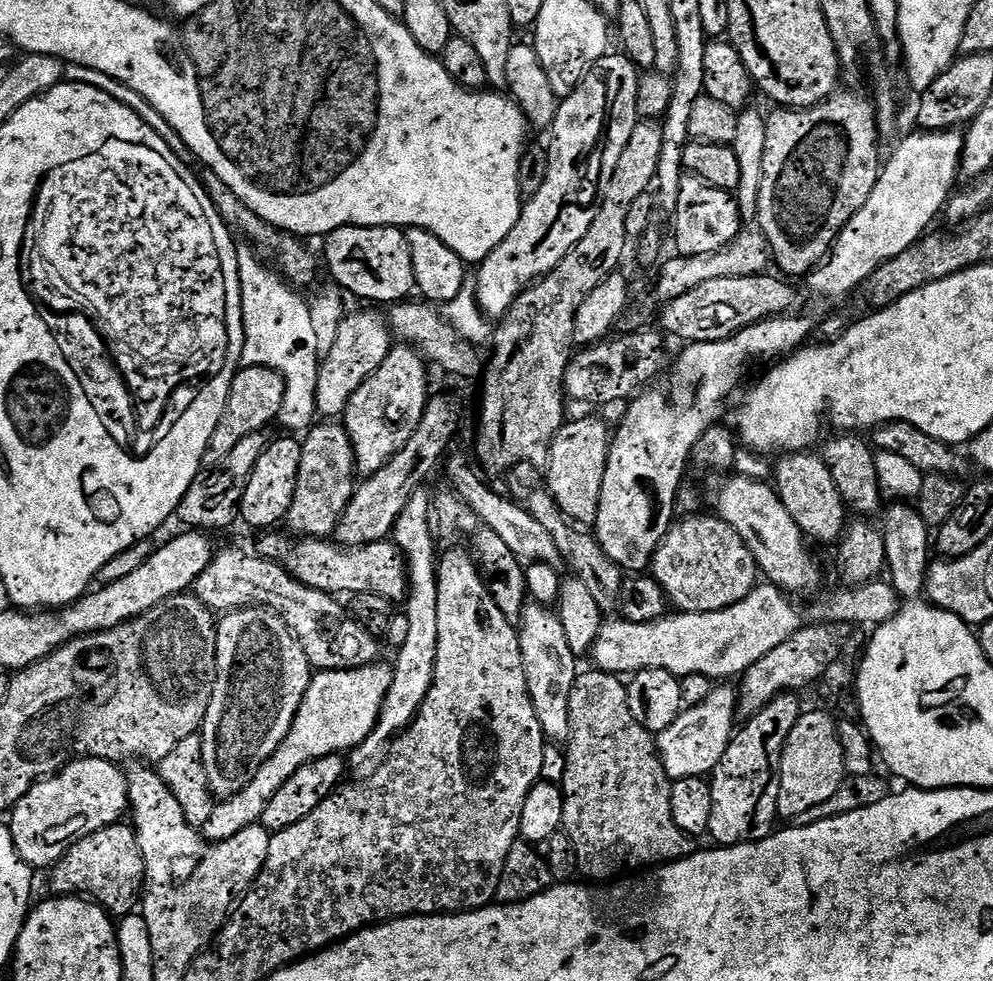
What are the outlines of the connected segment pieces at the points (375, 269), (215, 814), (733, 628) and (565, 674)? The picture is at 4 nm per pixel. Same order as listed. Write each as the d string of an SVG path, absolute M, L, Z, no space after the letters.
M349 226L329 232L323 244L328 272L345 293L353 292L360 300L373 300L387 306L407 301L411 297L408 295L413 295L414 262L410 258L408 237L401 229Z
M377 662L365 668L355 668L354 670L317 671L306 690L306 698L302 698L302 706L290 726L290 734L286 734L286 738L280 743L278 750L274 750L274 754L270 754L270 758L258 770L258 774L254 774L251 782L237 796L221 799L213 807L210 822L206 822L202 829L204 839L209 842L229 840L234 838L234 834L238 834L238 830L246 830L246 826L260 823L260 815L266 810L270 798L274 798L274 794L278 794L278 790L282 790L284 783L292 778L297 770L327 756L351 753L353 748L359 746L374 730L380 717L382 702L390 690L392 664L384 663Z
M764 582L742 602L722 610L665 614L659 620L641 624L623 618L609 619L600 627L590 660L599 671L613 674L635 674L653 668L681 678L690 674L740 678L758 658L770 654L774 646L782 646L800 631L800 612L787 599L791 600L775 584Z
M535 602L525 603L524 612L520 615L518 625L520 649L522 650L522 666L526 674L526 686L530 698L534 702L534 714L538 714L538 722L542 726L545 737L549 741L567 741L570 730L570 690L578 675L578 658L570 650L570 642L566 642L566 630L562 630L560 617L551 607Z

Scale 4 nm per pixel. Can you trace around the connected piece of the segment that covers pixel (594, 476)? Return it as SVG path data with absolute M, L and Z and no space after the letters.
M584 416L581 420L569 419L556 431L552 449L548 455L546 487L564 515L577 526L595 525L598 518L598 502L602 498L602 478L606 474L608 451L613 433L610 424Z

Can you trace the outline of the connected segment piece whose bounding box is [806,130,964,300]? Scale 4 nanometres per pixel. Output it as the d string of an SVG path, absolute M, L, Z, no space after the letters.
M916 130L913 136L906 137L893 150L892 157L883 161L880 177L874 190L870 190L870 198L866 198L866 206L862 206L862 210L858 210L858 214L854 214L854 218L846 222L846 226L832 243L832 251L828 253L824 263L816 265L808 273L806 283L809 290L820 300L840 300L850 292L855 293L878 266L902 254L912 244L917 244L933 227L932 219L945 211L945 205L957 187L955 184L960 176L960 155L963 149L964 132L960 130Z

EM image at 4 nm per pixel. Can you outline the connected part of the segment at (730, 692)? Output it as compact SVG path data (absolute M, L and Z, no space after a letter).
M713 687L710 698L693 708L684 708L666 730L655 733L656 755L660 757L669 780L681 780L691 776L707 777L718 766L722 754L734 735L732 723L738 720L738 692L735 687Z

